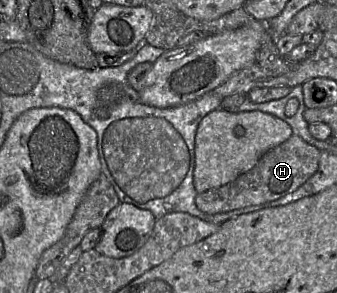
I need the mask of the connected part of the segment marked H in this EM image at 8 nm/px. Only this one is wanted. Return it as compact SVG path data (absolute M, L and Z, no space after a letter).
M293 134L282 144L267 151L264 155L262 155L260 160L252 169L241 174L234 181L220 187L198 193L196 196L196 205L205 213L217 214L280 199L296 191L317 171L319 167L320 156L321 151L317 147L307 143L301 137Z

